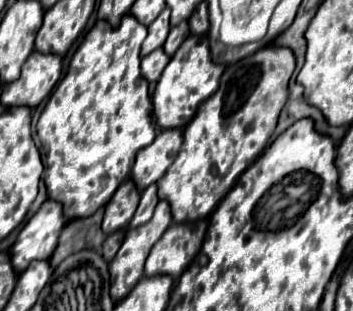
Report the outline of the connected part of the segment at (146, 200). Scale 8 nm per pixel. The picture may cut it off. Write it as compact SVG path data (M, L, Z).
M151 184L151 186L147 186L147 190L143 190L139 208L137 208L137 212L135 212L135 216L133 216L133 220L131 220L129 226L137 228L137 226L149 222L151 216L153 216L153 210L157 206L157 202L159 202L159 198L157 198L157 186Z

